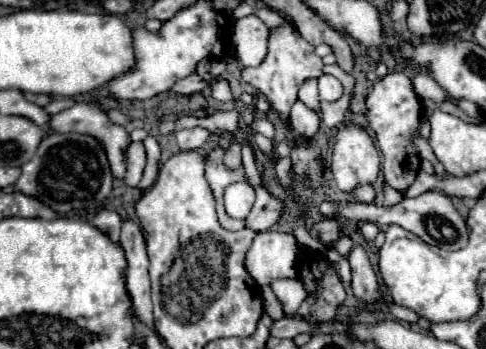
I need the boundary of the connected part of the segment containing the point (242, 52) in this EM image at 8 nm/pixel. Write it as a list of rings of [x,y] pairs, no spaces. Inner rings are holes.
[[[257,16],[239,18],[233,24],[231,38],[235,44],[235,58],[241,66],[259,66],[267,56],[269,28]]]

